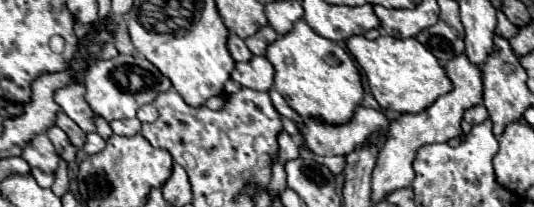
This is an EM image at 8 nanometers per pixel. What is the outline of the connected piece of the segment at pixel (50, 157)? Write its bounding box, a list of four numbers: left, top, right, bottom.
[22,134,60,174]

